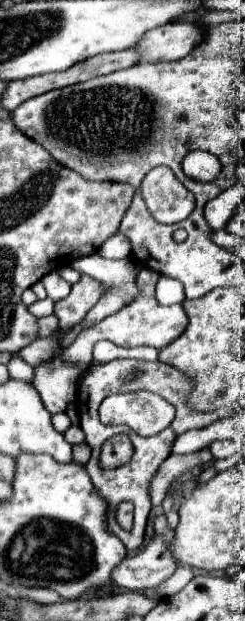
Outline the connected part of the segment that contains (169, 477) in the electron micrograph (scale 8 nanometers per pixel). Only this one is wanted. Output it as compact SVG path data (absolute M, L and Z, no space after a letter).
M208 448L198 450L196 454L172 454L172 456L168 456L162 462L162 466L158 468L158 472L156 472L154 480L152 480L152 488L150 488L150 492L152 492L152 504L154 506L162 504L164 496L168 494L168 488L172 486L172 482L178 476L182 476L184 472L188 472L188 470L192 470L196 466L208 464L212 458L214 456L210 454Z

